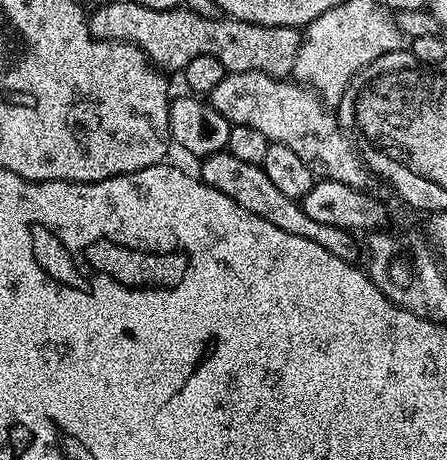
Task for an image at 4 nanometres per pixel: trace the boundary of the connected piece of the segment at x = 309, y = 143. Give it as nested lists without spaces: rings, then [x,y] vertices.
[[[231,71],[210,91],[208,102],[232,125],[248,125],[248,129],[264,133],[271,143],[288,145],[319,180],[340,181],[359,189],[371,182],[370,172],[360,162],[350,140],[342,134],[337,114],[318,94],[297,81],[274,79],[259,71]]]

